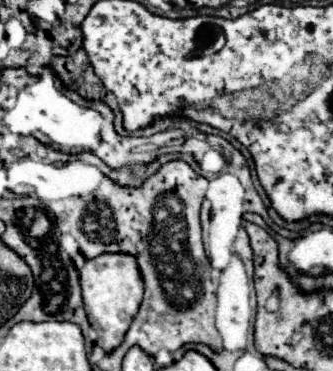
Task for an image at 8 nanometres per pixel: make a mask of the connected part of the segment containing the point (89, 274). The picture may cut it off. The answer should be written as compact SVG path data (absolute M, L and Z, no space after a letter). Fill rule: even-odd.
M103 253L95 259L87 259L79 271L79 277L87 317L99 333L97 345L103 351L113 351L117 345L121 345L123 335L127 333L143 299L143 277L137 259L129 253Z

